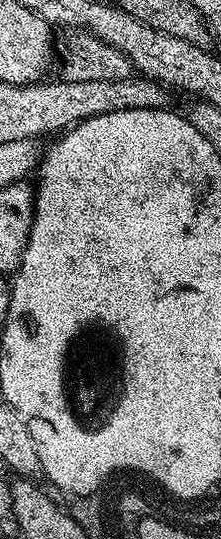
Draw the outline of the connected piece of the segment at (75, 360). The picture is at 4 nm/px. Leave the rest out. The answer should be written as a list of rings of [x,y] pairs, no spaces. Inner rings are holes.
[[[90,322],[81,325],[76,335],[67,339],[65,349],[71,355],[67,365],[69,371],[65,375],[69,389],[61,391],[61,394],[65,395],[65,399],[75,401],[75,405],[67,410],[67,415],[76,419],[81,429],[86,429],[89,433],[104,431],[111,424],[111,419],[115,419],[115,411],[119,411],[119,401],[115,401],[117,393],[121,385],[128,383],[128,355],[125,344],[109,325]]]

